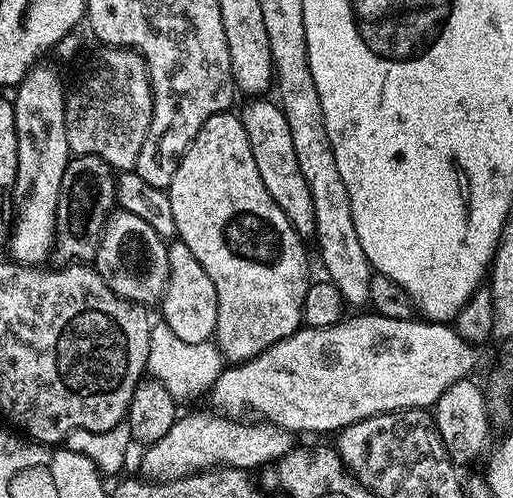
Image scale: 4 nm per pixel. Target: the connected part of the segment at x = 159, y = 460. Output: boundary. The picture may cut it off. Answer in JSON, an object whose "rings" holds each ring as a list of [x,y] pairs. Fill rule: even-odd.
{"rings":[[[203,411],[178,416],[168,434],[146,446],[139,461],[138,472],[150,481],[172,481],[207,468],[226,467],[251,471],[262,468],[259,457],[251,449],[243,449],[243,437],[235,437],[235,419]],[[239,441],[239,445],[235,445]],[[247,453],[247,457],[243,457]]]}

